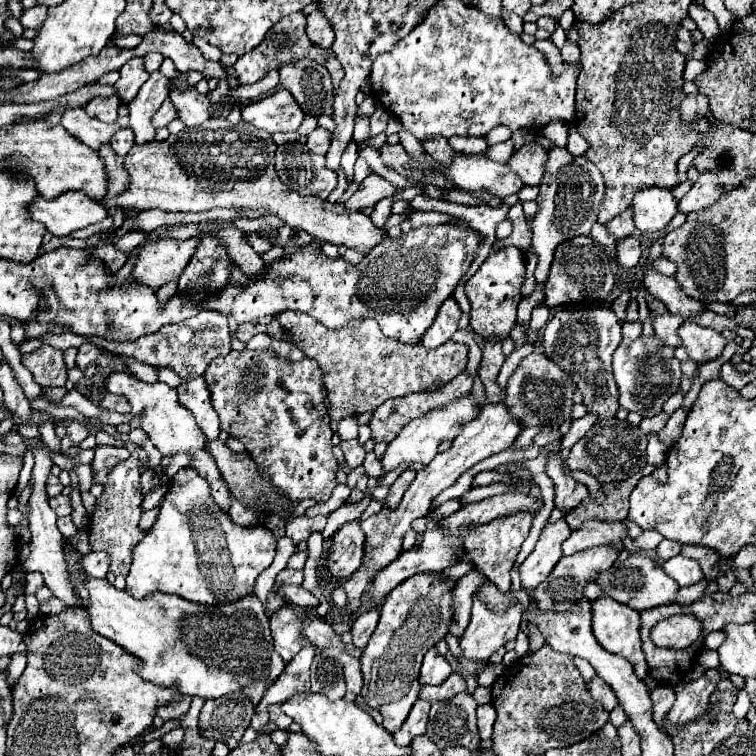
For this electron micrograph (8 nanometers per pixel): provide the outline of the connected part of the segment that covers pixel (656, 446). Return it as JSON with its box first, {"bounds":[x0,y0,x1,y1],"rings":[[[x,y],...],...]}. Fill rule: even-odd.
{"bounds":[647,433,667,465],"rings":[[[651,433],[649,445],[647,445],[647,463],[651,465],[663,465],[667,459],[667,447]]]}

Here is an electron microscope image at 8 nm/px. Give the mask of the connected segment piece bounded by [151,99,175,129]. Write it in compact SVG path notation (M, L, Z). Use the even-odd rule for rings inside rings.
M165 99L165 103L161 105L161 109L153 115L151 123L153 123L155 129L159 129L159 127L167 127L167 123L169 123L171 119L175 119L175 111L173 111L173 105L169 103L169 99Z

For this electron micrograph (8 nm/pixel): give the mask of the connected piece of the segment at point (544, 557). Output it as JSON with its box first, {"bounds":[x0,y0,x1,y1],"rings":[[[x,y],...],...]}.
{"bounds":[521,519,571,589],"rings":[[[559,519],[555,523],[545,523],[539,541],[531,555],[521,563],[521,583],[525,589],[535,589],[541,581],[547,579],[551,569],[561,559],[561,543],[571,535],[569,525],[565,519]]]}

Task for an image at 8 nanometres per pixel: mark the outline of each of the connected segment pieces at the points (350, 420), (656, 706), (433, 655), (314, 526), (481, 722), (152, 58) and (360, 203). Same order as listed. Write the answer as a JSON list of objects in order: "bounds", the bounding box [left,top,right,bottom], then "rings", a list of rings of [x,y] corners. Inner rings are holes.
[{"bounds":[337,417,357,439],"rings":[[[343,417],[337,423],[337,433],[341,439],[353,439],[357,437],[357,419],[355,417]]]},{"bounds":[651,687,675,719],"rings":[[[657,687],[651,691],[651,701],[653,701],[653,719],[663,719],[667,711],[673,707],[675,691],[671,687]]]},{"bounds":[419,647,453,685],"rings":[[[433,647],[433,649],[429,649],[425,653],[425,659],[423,659],[423,665],[421,665],[419,683],[421,685],[437,685],[437,683],[443,683],[451,673],[453,673],[453,669],[447,663],[447,659],[441,657],[437,653],[437,649]]]},{"bounds":[287,515,327,545],"rings":[[[317,515],[317,517],[293,517],[287,523],[287,537],[293,539],[293,543],[297,545],[301,539],[307,539],[311,531],[323,531],[323,527],[327,525],[327,515]]]},{"bounds":[477,703,495,739],"rings":[[[491,703],[479,705],[477,707],[477,727],[479,727],[479,737],[481,739],[491,739],[493,723],[495,723],[495,709],[493,709],[493,705]]]},{"bounds":[143,51,163,73],"rings":[[[157,51],[147,53],[143,59],[145,59],[145,69],[147,69],[149,73],[157,71],[157,69],[161,67],[161,63],[163,63],[163,55],[161,55],[161,53],[157,53]]]},{"bounds":[345,175,399,211],"rings":[[[369,175],[357,189],[357,193],[345,203],[349,205],[351,209],[359,211],[363,207],[369,207],[369,205],[375,205],[377,201],[385,199],[385,197],[393,197],[395,193],[399,191],[399,187],[395,187],[393,183],[389,183],[387,179],[379,177],[379,175]]]}]

